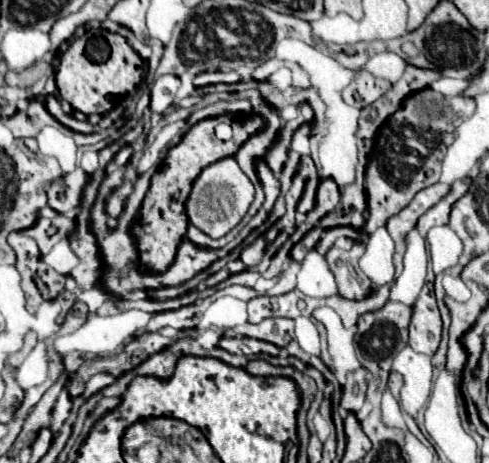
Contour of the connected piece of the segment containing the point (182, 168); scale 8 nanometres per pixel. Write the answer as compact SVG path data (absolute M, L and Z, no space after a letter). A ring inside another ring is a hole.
M253 113L211 117L211 119L203 119L203 121L195 123L183 135L183 139L169 149L161 169L151 177L151 187L143 199L137 221L129 227L129 233L135 239L141 271L151 271L151 273L167 271L167 267L175 259L175 253L177 253L181 239L187 233L189 221L187 221L187 215L183 211L183 203L189 197L189 187L193 185L193 179L197 179L201 169L205 169L207 165L211 165L219 159L225 159L225 157L233 157L237 153L237 147L241 147L241 143L245 143L245 139L249 135L261 131L261 127L265 127L263 119L259 115L253 115ZM221 121L229 123L233 127L233 137L229 141L219 141L215 137L215 127Z

